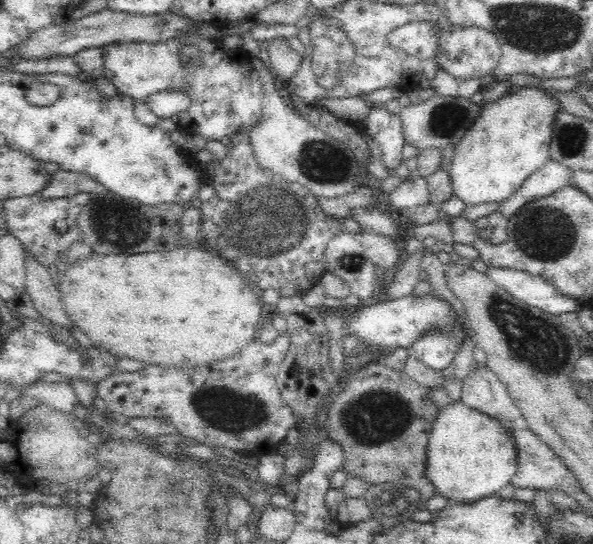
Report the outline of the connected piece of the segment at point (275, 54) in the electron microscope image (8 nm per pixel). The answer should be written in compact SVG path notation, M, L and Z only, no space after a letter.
M274 38L269 41L267 51L268 65L275 72L275 76L280 76L282 80L289 82L300 66L301 57L290 47L286 38Z

